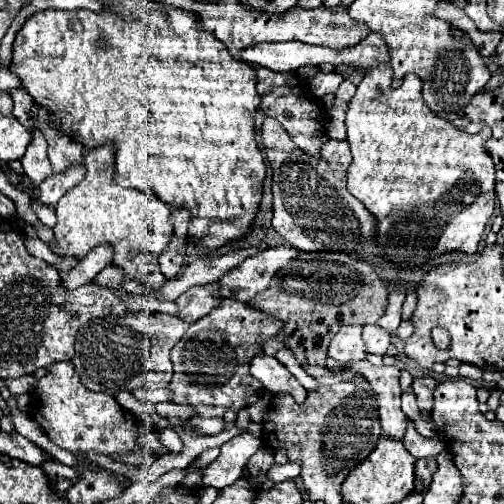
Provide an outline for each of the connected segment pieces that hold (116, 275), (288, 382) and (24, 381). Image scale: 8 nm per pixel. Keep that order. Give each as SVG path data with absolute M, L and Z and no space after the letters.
M106 266L106 268L94 278L96 284L108 286L108 288L118 288L122 280L124 280L124 278L122 278L122 270L118 270L116 266Z
M256 354L250 360L250 374L254 378L258 378L266 390L270 392L288 392L296 398L298 404L304 402L306 398L306 390L304 386L288 372L288 368L278 362L274 356L268 354Z
M24 376L18 380L6 380L6 384L8 384L8 390L12 394L28 394L38 384L38 378L36 376Z

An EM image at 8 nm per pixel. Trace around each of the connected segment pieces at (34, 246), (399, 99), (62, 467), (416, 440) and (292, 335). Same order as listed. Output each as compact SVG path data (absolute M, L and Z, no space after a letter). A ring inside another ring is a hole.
M28 238L28 240L26 240L26 248L28 248L28 252L30 252L32 256L42 258L44 262L48 262L48 264L52 264L52 266L58 266L58 264L62 262L62 258L58 258L58 254L54 254L54 252L50 250L50 246L48 246L46 242L42 242L40 238Z
M378 64L372 66L362 82L358 84L358 90L354 94L354 98L348 104L348 116L346 116L346 130L348 130L348 142L352 148L352 164L348 168L348 190L352 196L356 196L376 218L378 218L378 228L376 228L376 242L382 246L382 256L386 256L388 260L392 260L394 264L398 264L400 268L406 266L416 266L416 264L424 264L430 258L434 258L440 252L446 250L462 250L462 252L476 252L478 250L478 242L482 238L482 232L486 228L488 218L494 212L494 204L496 204L496 190L494 190L494 162L490 158L490 154L486 152L484 144L490 140L490 128L486 126L484 130L480 130L478 134L468 134L466 130L456 128L450 120L440 118L438 114L434 114L424 98L422 98L422 80L416 74L406 74L404 82L400 88L392 88L392 70L386 64Z
M58 460L42 462L40 468L42 468L44 474L48 476L50 486L52 486L54 492L58 492L58 490L68 490L68 488L76 482L76 478L78 478L78 472L76 472L72 466L66 466L66 464L58 462Z
M410 418L406 422L408 422L408 426L406 426L406 434L404 434L404 446L412 456L416 456L416 458L434 458L444 450L442 438L438 438L438 436L424 438L422 434L418 434L418 430L416 430L414 422L410 422Z
M300 252L294 262L290 262L286 268L278 270L274 282L270 284L268 290L262 294L256 294L250 300L252 306L272 314L274 318L284 322L284 332L282 338L284 342L292 348L294 356L302 366L324 366L326 360L326 346L334 338L334 334L344 326L344 324L376 324L380 316L386 312L388 306L388 286L378 278L374 266L370 262L364 262L356 256L340 254L340 252Z

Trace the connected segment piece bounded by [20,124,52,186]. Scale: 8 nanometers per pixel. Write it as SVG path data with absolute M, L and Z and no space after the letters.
M32 124L32 130L34 130L34 136L32 136L32 142L30 146L26 148L26 154L22 156L22 166L24 166L24 172L26 176L32 180L34 186L38 186L44 178L48 178L52 174L52 168L50 168L50 162L46 158L46 140L42 138L42 134L34 128Z

